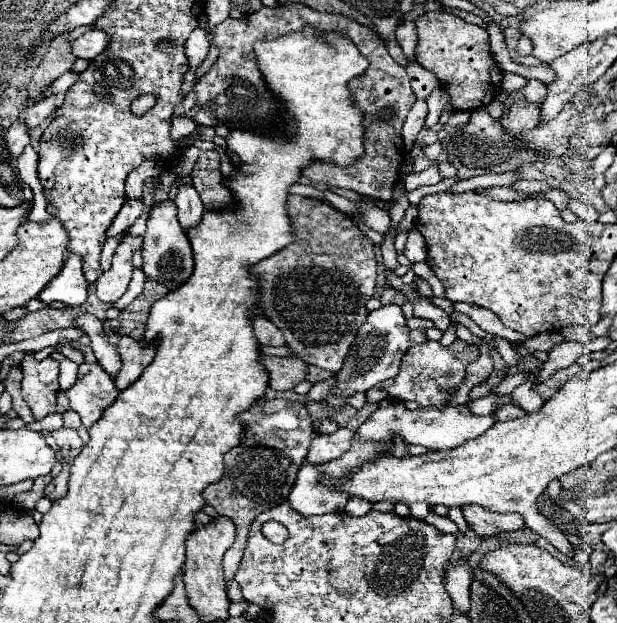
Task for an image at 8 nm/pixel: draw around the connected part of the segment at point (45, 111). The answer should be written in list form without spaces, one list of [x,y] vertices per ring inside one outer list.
[[[54,95],[34,103],[34,105],[28,105],[20,117],[20,121],[28,127],[28,129],[34,129],[38,127],[46,117],[52,117],[54,115]]]

